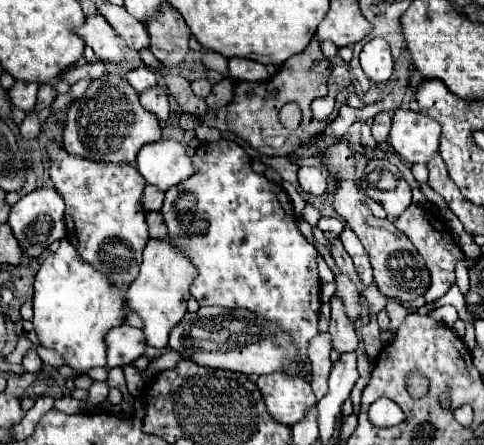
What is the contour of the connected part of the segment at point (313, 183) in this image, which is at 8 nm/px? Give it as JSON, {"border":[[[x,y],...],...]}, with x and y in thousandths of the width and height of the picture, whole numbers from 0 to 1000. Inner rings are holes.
{"border":[[[618,378],[614,396],[626,431],[643,440],[663,440],[676,431],[676,400],[663,391],[659,378]]]}

